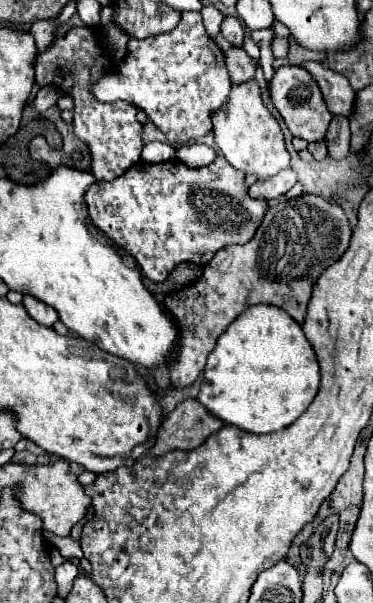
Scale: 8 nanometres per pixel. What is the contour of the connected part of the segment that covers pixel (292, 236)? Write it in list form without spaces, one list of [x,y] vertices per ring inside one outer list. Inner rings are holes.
[[[301,195],[297,199],[277,197],[269,201],[265,219],[249,243],[229,245],[217,251],[193,285],[171,293],[161,301],[179,329],[179,349],[175,361],[169,361],[167,365],[171,385],[175,389],[193,385],[203,371],[217,337],[251,305],[269,303],[283,307],[297,323],[303,323],[313,283],[321,271],[345,253],[349,239],[349,221],[343,209],[329,199]]]

